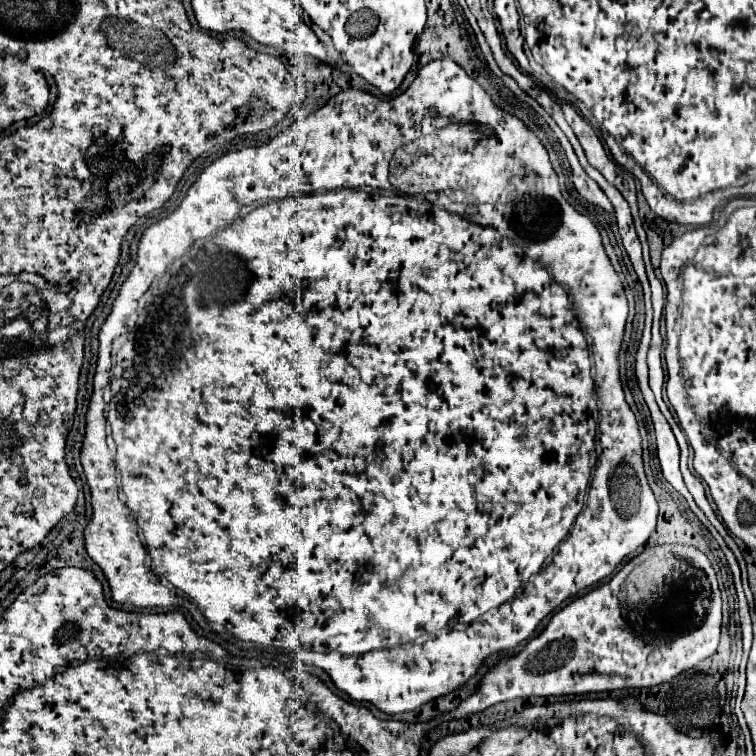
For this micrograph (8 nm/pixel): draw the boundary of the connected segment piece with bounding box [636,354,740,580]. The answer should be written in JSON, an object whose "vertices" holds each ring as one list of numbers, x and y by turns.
{"vertices":[[646,354,636,356,636,378,638,378,640,390,642,390,642,394,644,394,644,400,646,400,648,408,650,408,650,416,652,416,652,422,654,422,654,428,656,428,658,458,660,458,660,466,662,466,662,474,664,474,664,478,666,478,666,480,668,480,668,482,670,482,670,484,672,484,672,486,686,498,690,510,692,510,692,512,698,516,698,520,700,520,700,522,702,522,702,524,716,536,718,544,722,546,722,550,724,550,726,556,728,556,728,564,730,564,732,572,736,574,734,578,738,580,738,578,740,578,740,568,738,568,738,562,736,562,734,554,728,550,728,546,724,544,724,540,716,534,714,526,708,522,708,518,704,516,704,512,694,504,690,492,686,490,686,486,684,486,684,482,682,482,682,474,680,474,680,468,678,468,680,448,678,448,678,442,676,442,676,438,674,438,674,434,672,434,672,430,670,430,670,424,668,424,666,418,662,416,662,412,660,412,656,400,654,400,654,394,652,394,652,390,650,390,650,386,648,386,648,364,646,364]]}

